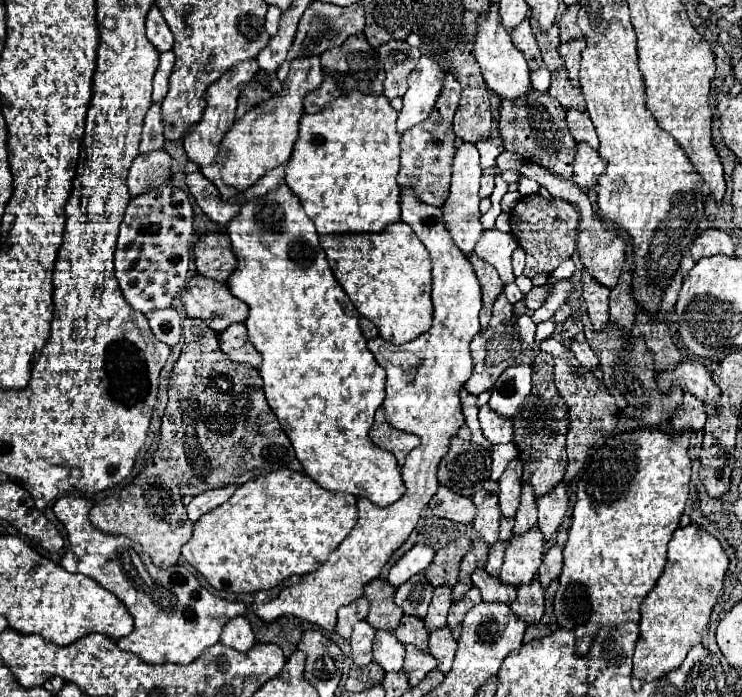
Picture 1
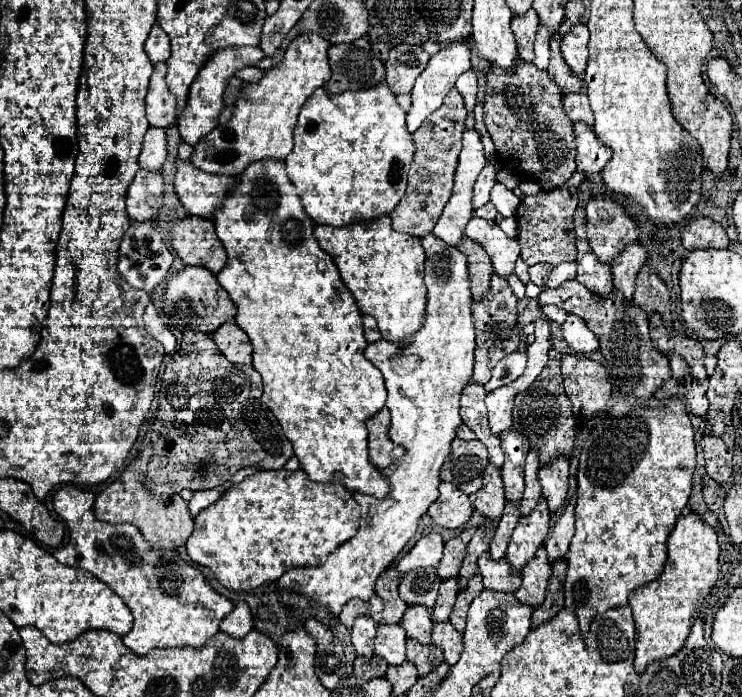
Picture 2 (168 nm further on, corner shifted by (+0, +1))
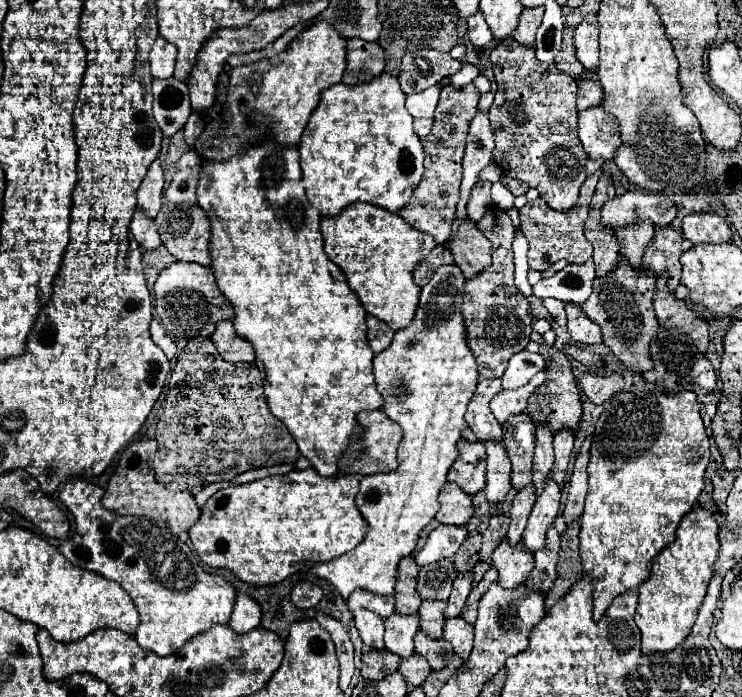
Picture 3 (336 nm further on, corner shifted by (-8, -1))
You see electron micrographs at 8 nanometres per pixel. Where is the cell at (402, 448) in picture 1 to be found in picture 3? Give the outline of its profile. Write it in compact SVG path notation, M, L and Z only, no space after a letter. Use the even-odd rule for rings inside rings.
M382 410L372 412L358 412L358 424L362 426L360 436L352 436L350 446L344 450L342 458L338 458L338 470L342 474L380 474L380 472L392 472L398 466L396 450L402 440L402 430L396 422L390 422L388 416L382 414Z

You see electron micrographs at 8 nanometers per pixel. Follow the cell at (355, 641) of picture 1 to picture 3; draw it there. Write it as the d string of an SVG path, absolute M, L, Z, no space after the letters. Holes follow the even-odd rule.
M356 610L354 614L354 622L356 622L356 628L360 632L360 638L362 642L368 646L368 648L384 648L384 620L382 616L378 616L376 612L370 612L370 610Z

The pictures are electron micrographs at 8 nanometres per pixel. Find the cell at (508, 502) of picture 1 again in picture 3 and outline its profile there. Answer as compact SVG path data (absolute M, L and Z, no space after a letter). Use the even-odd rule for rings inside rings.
M526 412L508 418L502 424L504 446L512 462L512 486L516 490L532 482L532 458L534 458L534 422Z

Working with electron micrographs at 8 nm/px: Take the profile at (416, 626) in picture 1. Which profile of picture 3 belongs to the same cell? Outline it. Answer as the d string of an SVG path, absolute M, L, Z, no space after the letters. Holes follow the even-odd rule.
M424 600L420 610L418 610L418 614L420 614L420 630L426 632L430 638L436 638L436 640L442 638L444 608L446 608L446 602Z

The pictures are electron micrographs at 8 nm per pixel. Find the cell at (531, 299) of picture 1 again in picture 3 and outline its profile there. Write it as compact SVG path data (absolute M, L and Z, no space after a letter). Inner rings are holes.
M624 256L618 258L618 266L612 274L594 278L594 292L586 304L580 308L586 316L602 328L604 344L616 354L616 358L632 372L652 370L652 360L648 356L648 348L652 338L658 332L658 320L654 316L652 298L656 290L656 278L648 274L648 270L634 270L624 262Z

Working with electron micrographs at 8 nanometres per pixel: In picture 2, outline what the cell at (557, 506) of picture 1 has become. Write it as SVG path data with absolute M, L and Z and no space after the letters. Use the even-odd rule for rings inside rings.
M556 458L550 464L542 466L538 472L542 486L542 498L548 502L550 512L564 508L568 492L568 458Z

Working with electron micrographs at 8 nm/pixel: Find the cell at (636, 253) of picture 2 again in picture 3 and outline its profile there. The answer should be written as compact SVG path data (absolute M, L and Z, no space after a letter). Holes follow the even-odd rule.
M638 222L632 226L622 226L616 230L616 238L620 242L620 254L628 258L628 262L634 268L642 266L642 254L648 246L648 242L654 236L652 222Z

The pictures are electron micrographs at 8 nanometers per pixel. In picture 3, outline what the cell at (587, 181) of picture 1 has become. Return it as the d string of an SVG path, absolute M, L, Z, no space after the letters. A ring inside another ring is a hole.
M602 106L582 110L578 114L578 138L586 154L592 160L612 160L620 146L620 134L616 130L616 118L612 118Z

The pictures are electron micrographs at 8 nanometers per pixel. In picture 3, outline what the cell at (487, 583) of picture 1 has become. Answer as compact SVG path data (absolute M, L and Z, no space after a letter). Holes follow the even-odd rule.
M504 538L492 554L492 564L498 570L498 584L504 588L516 588L526 582L534 566L534 554L524 550L524 542L510 544Z

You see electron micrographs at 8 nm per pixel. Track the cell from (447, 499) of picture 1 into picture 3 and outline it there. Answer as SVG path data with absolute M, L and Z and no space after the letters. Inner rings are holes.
M446 482L446 486L440 490L438 500L440 500L440 510L436 514L436 520L440 524L464 526L474 514L474 504L470 496L452 482Z

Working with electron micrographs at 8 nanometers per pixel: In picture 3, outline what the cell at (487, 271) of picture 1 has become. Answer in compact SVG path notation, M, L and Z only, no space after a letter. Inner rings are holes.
M468 218L460 224L456 238L446 242L446 248L452 252L456 266L466 278L472 278L474 274L488 268L488 264L492 264L492 250L488 238L484 238L484 234L480 234L476 224Z

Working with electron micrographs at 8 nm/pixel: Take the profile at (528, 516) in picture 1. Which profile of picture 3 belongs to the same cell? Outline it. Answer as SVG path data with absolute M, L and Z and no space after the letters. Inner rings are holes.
M548 424L536 426L536 448L534 448L534 486L536 494L542 494L546 486L546 478L550 476L550 468L554 462L554 448L552 448L552 432Z

